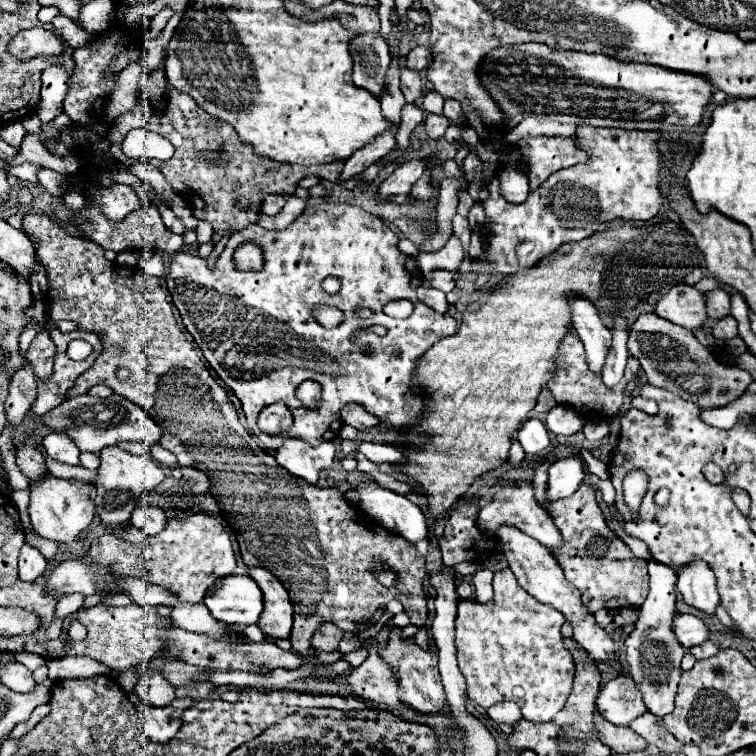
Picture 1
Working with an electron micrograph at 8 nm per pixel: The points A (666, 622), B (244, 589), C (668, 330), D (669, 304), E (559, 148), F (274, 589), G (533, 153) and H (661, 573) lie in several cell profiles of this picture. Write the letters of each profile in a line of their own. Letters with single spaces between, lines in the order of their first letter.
A H
B
C
D
E G
F

